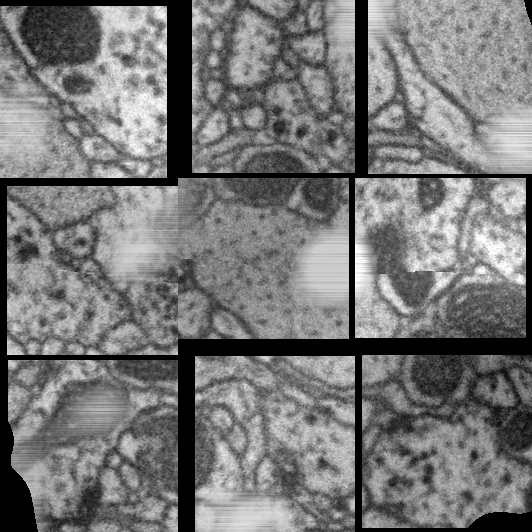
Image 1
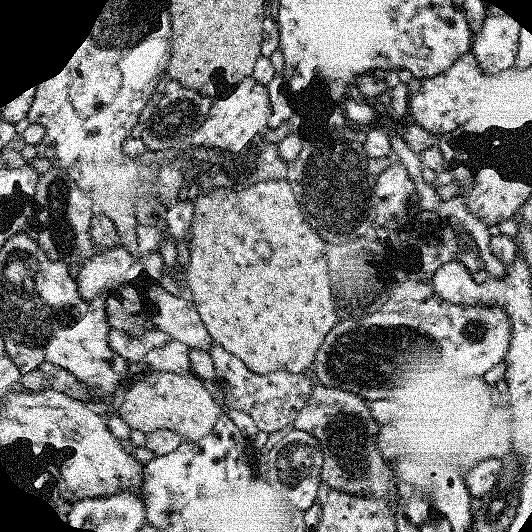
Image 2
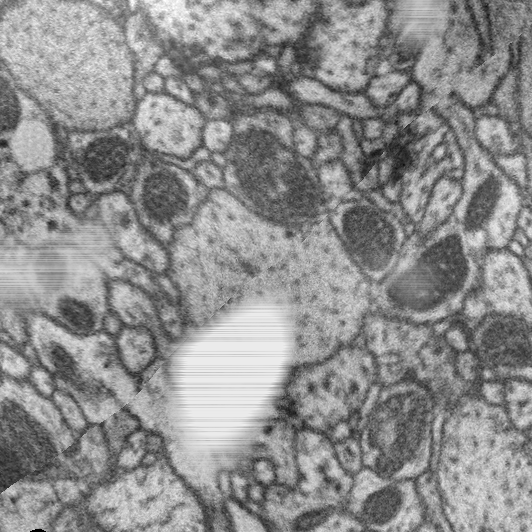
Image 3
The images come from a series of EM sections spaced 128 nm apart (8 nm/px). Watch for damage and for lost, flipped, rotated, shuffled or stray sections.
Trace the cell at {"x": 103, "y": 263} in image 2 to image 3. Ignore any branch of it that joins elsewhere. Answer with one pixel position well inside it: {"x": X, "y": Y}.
{"x": 134, "y": 347}

